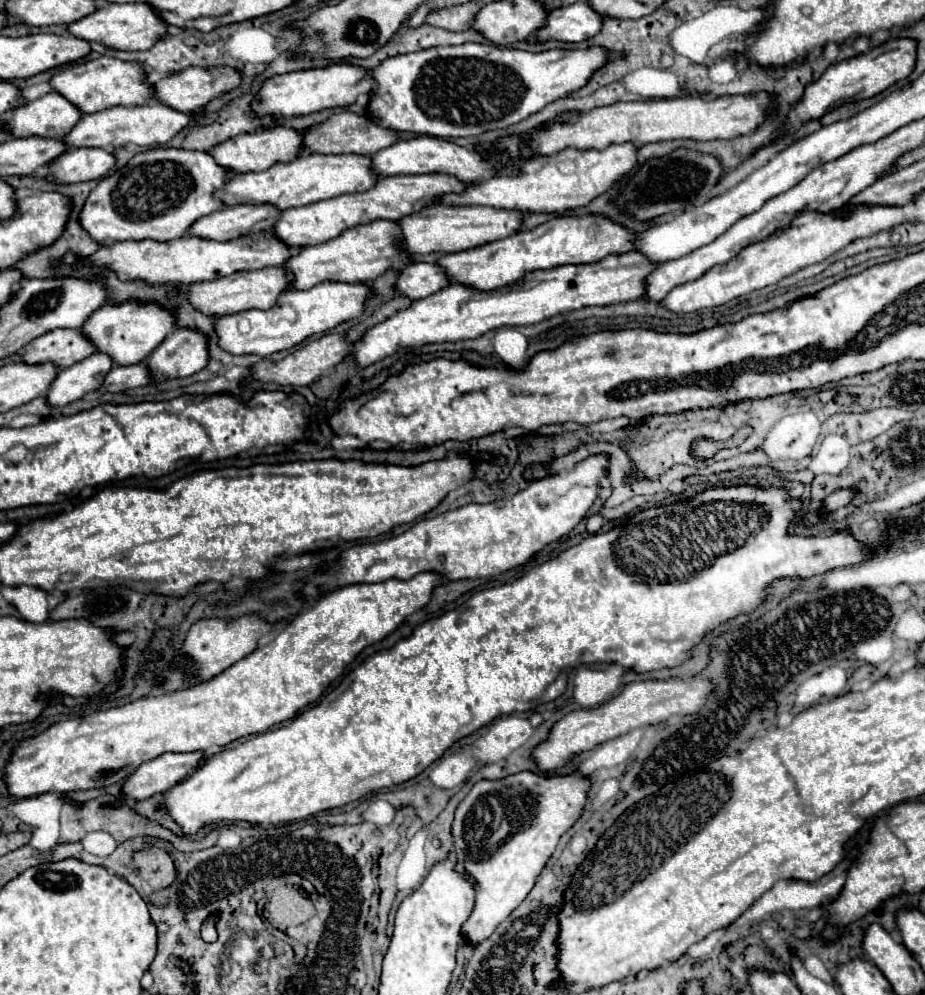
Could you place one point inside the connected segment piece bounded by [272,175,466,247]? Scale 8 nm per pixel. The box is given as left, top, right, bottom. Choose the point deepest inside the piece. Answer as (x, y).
(392, 198)

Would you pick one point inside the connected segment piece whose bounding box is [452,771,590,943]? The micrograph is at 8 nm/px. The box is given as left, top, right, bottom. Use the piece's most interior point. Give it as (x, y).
(504, 832)

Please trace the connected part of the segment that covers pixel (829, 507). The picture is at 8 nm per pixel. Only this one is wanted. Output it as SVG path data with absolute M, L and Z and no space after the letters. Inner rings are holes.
M840 489L840 491L834 491L832 495L828 495L826 499L824 499L824 511L830 511L830 513L834 513L834 511L838 511L840 507L846 507L848 503L850 503L850 499L854 497L854 489Z

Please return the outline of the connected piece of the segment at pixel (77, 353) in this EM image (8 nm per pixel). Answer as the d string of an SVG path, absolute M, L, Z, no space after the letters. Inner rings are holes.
M64 329L50 331L48 335L34 339L32 343L28 343L28 347L22 347L18 355L20 361L26 365L40 365L50 361L60 371L90 357L94 351L96 347L88 343L88 339L84 339L80 331Z

